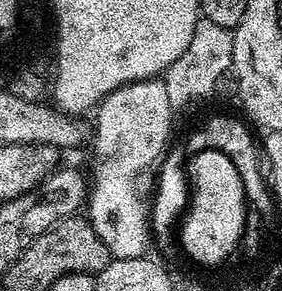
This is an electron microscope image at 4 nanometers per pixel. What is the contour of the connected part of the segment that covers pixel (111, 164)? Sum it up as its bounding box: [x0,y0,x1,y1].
[86,80,174,258]

